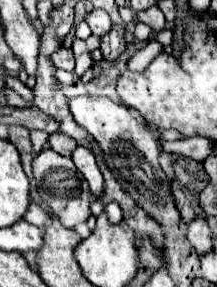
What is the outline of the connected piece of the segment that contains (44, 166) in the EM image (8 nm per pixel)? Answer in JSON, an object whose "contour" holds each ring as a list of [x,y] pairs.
{"contour":[[[44,149],[42,153],[34,157],[32,167],[34,167],[34,177],[36,177],[42,199],[48,203],[52,213],[60,217],[64,227],[72,229],[92,215],[90,213],[90,197],[92,197],[90,189],[86,187],[86,181],[82,179],[82,173],[74,167],[72,159],[66,159],[64,155],[58,155],[52,149]]]}

